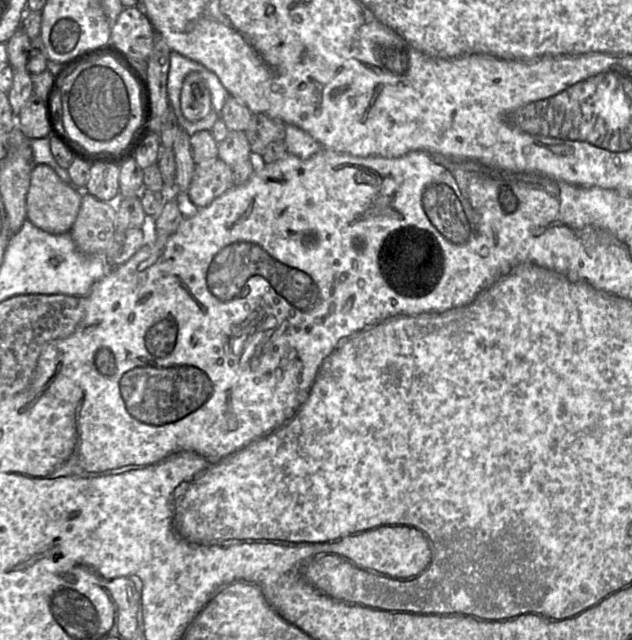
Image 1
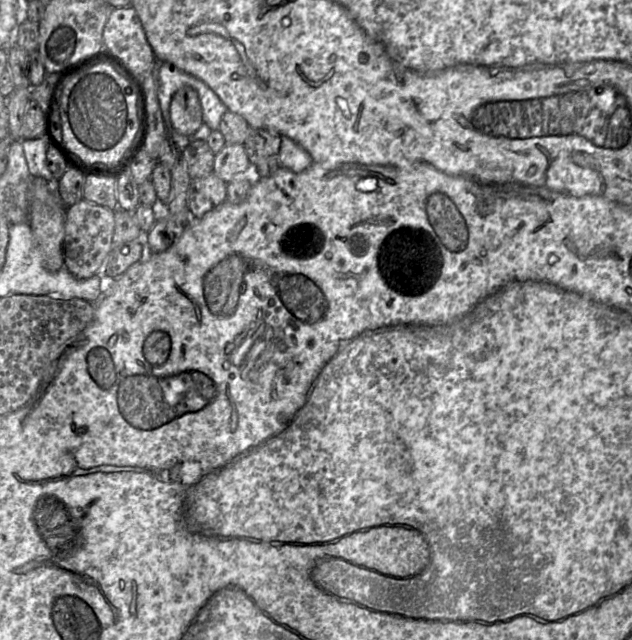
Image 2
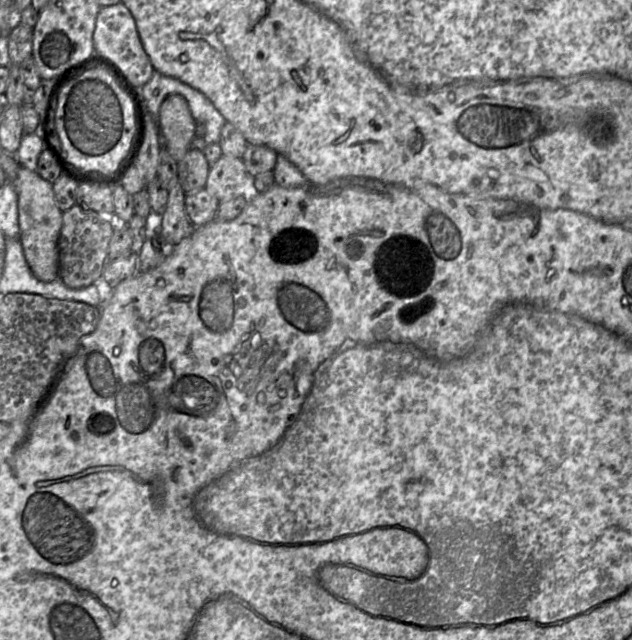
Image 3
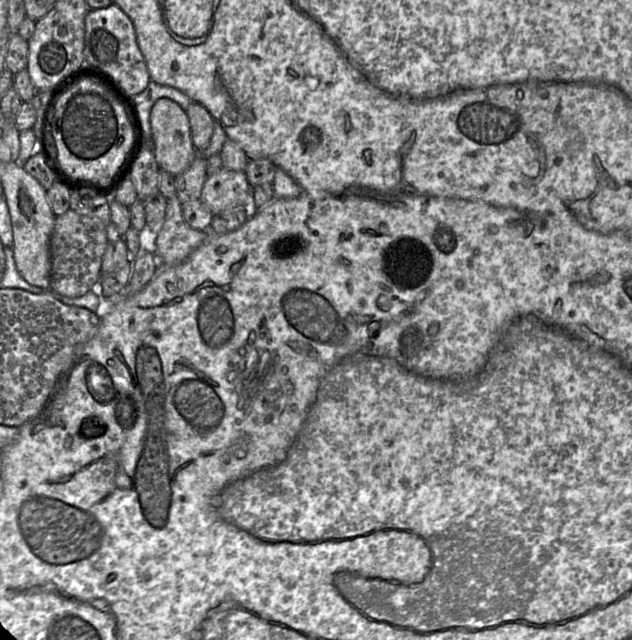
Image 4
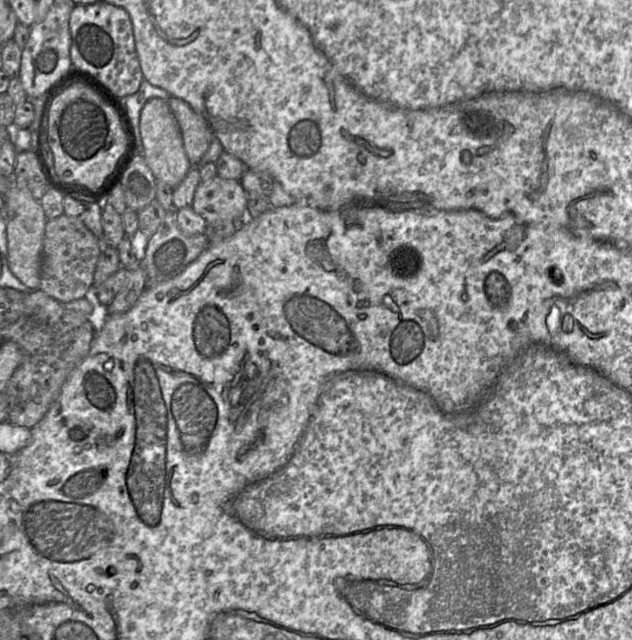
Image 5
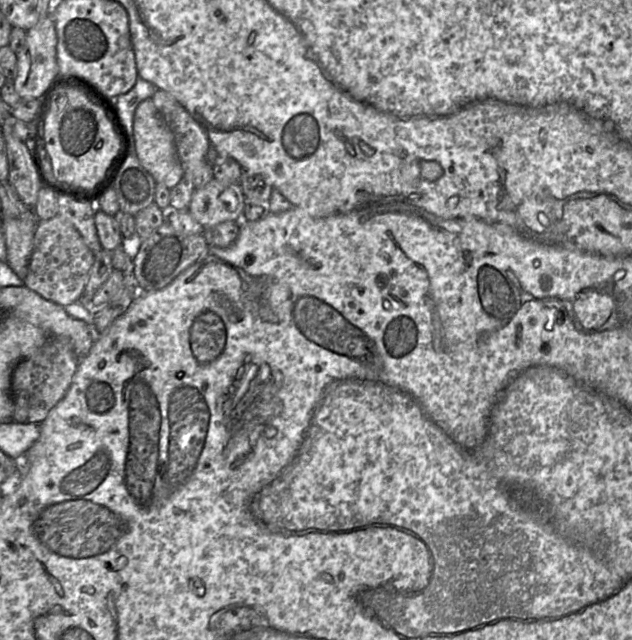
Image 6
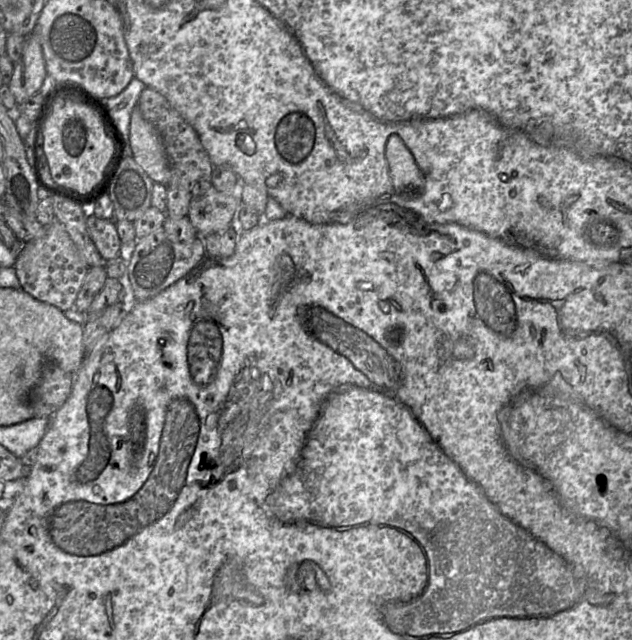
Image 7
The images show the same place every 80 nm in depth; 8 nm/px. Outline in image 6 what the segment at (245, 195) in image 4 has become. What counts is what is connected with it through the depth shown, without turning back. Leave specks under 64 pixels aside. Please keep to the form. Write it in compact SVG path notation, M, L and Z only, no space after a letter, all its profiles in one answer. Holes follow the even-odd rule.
M213 178L204 187L194 190L188 211L204 229L207 229L225 221L243 222L244 204L245 196L239 183L224 184Z

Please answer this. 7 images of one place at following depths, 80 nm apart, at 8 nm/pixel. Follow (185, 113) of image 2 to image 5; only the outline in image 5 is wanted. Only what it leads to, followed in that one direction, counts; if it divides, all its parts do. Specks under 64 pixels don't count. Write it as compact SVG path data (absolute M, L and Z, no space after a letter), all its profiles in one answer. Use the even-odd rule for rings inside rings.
M153 98L145 103L139 117L142 155L157 181L175 188L185 177L191 163L185 153L182 135L167 100Z

